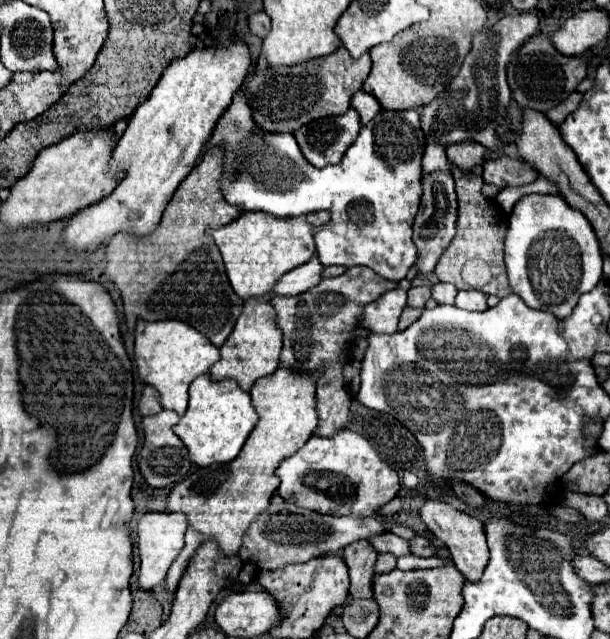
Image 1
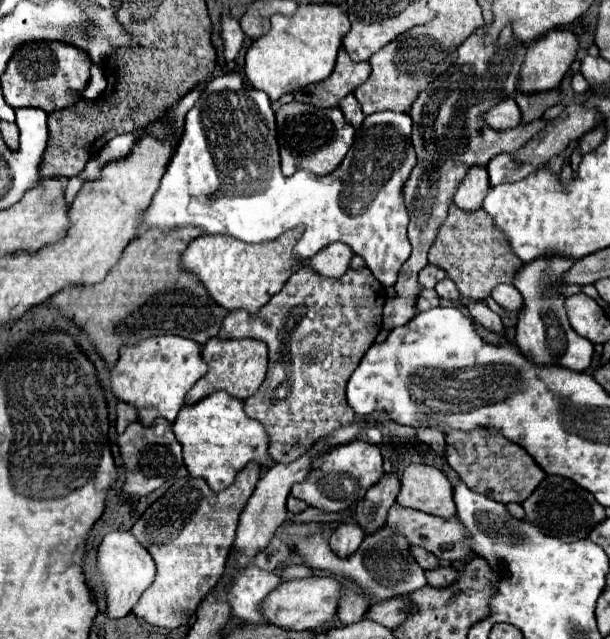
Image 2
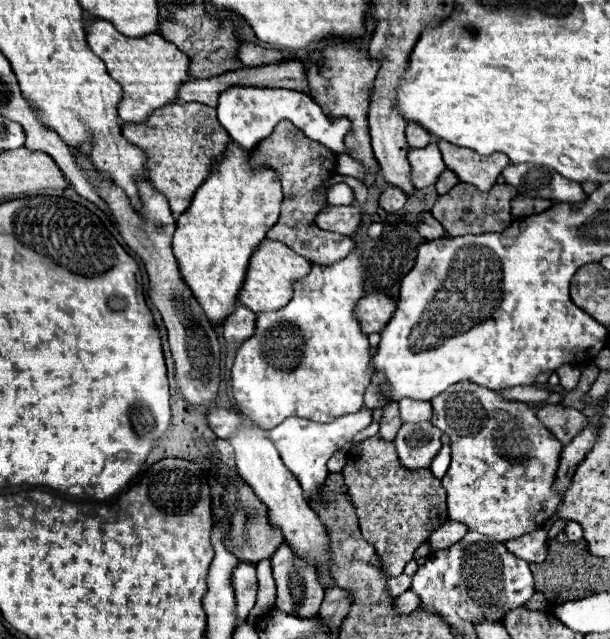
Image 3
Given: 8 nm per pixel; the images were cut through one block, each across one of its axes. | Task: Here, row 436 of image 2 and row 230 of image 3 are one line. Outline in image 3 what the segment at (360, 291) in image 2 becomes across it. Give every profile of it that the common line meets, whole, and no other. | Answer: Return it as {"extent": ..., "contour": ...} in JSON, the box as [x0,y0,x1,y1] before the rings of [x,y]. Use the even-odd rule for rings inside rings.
{"extent":[250,122,354,264],"contour":[[[278,122],[276,130],[254,148],[250,164],[276,170],[282,182],[282,190],[284,190],[280,218],[268,230],[266,234],[268,240],[280,240],[286,246],[290,246],[296,254],[308,258],[310,262],[318,262],[318,264],[322,262],[332,264],[338,258],[344,258],[354,248],[354,240],[350,236],[320,230],[318,226],[314,226],[314,216],[324,206],[328,206],[324,192],[320,194],[316,190],[326,178],[330,178],[332,172],[336,172],[336,154],[332,150],[324,148],[322,144],[314,140],[308,140],[302,134],[302,130],[292,126],[292,122]]]}

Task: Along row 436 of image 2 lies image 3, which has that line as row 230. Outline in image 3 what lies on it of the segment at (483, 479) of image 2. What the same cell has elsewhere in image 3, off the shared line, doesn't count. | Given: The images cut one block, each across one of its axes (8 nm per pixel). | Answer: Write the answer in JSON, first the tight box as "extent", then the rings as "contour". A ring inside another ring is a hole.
{"extent":[432,182,518,236],"contour":[[[460,182],[448,194],[444,194],[436,200],[436,204],[432,208],[432,216],[444,226],[448,236],[504,232],[514,222],[514,218],[510,214],[510,202],[516,194],[518,194],[518,190],[508,186],[508,184],[494,184],[492,190],[480,192],[474,186]]]}

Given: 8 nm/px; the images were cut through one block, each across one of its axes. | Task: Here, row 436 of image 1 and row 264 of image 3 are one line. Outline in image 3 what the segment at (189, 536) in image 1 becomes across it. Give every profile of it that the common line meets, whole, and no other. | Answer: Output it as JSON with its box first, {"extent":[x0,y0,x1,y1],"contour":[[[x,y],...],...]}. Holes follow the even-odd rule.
{"extent":[238,240,310,312],"contour":[[[262,240],[258,248],[252,252],[252,260],[246,270],[244,286],[240,288],[238,302],[252,312],[264,312],[264,310],[276,310],[282,308],[290,302],[292,298],[292,284],[306,276],[310,270],[310,260],[298,256],[294,250],[290,250],[286,244],[276,242],[276,240]]]}

